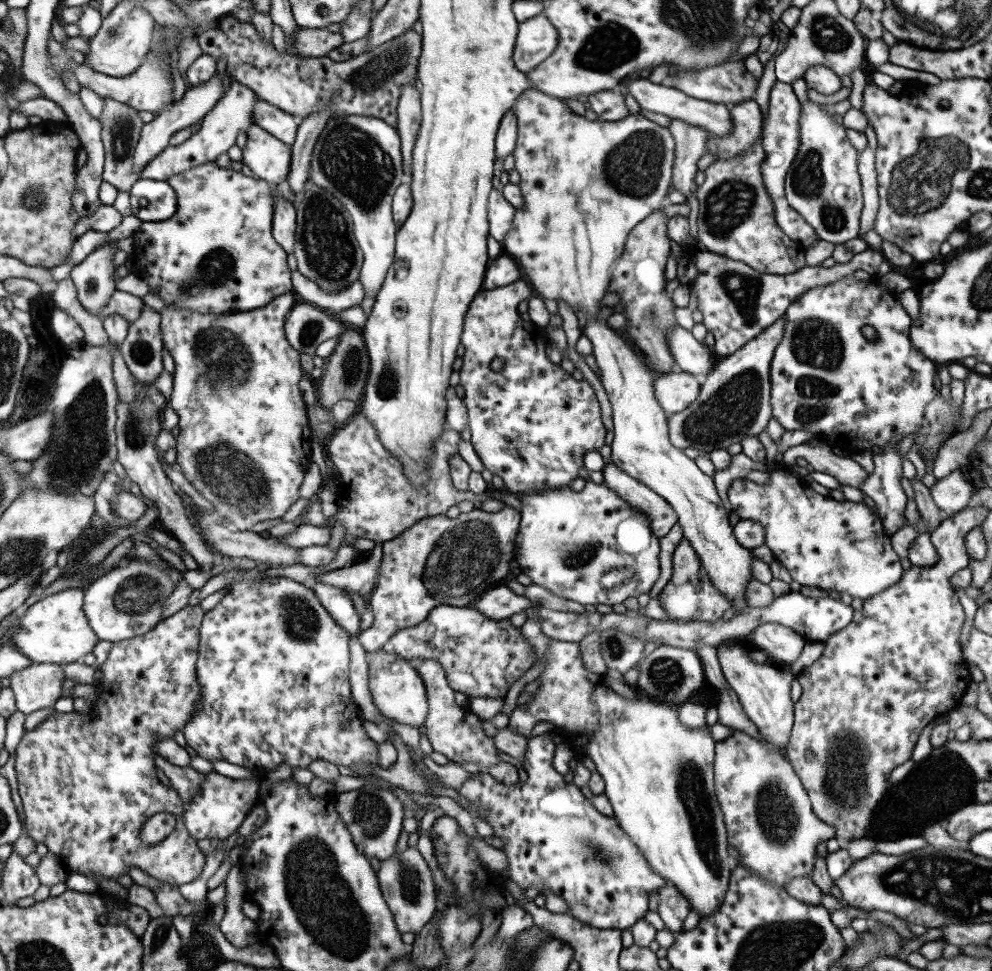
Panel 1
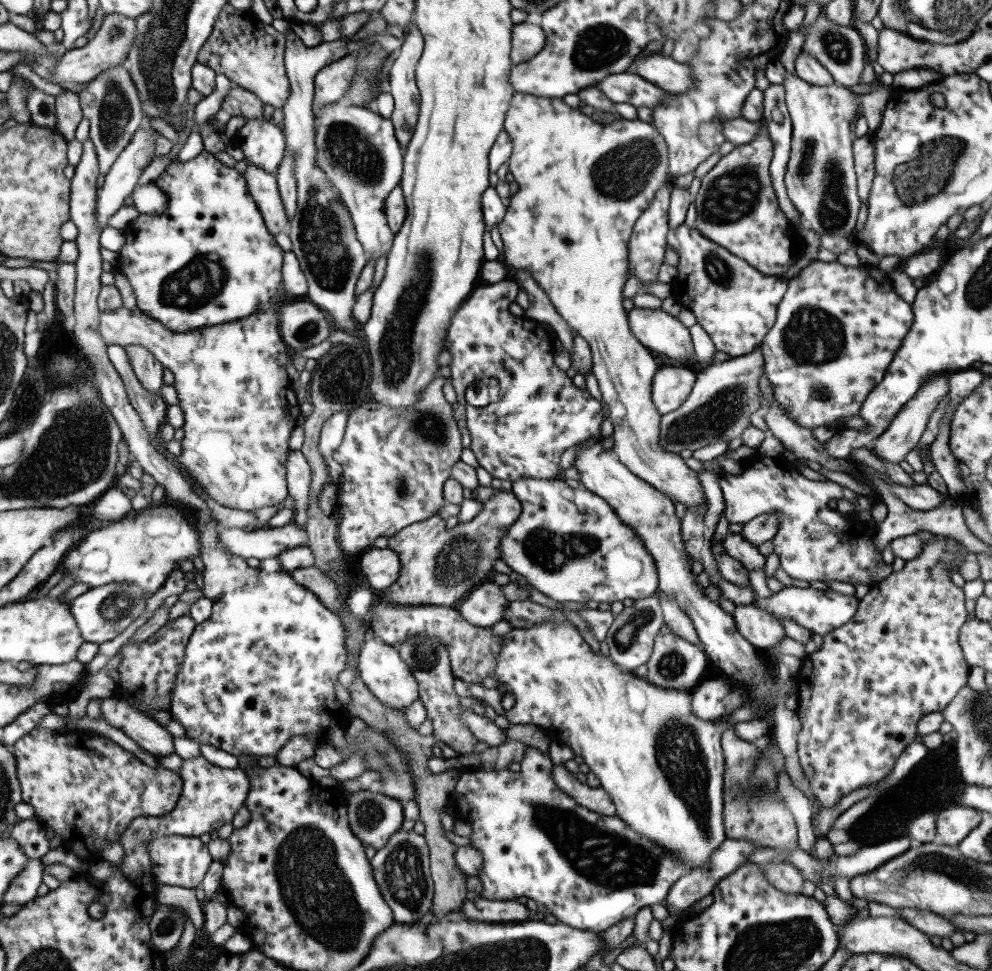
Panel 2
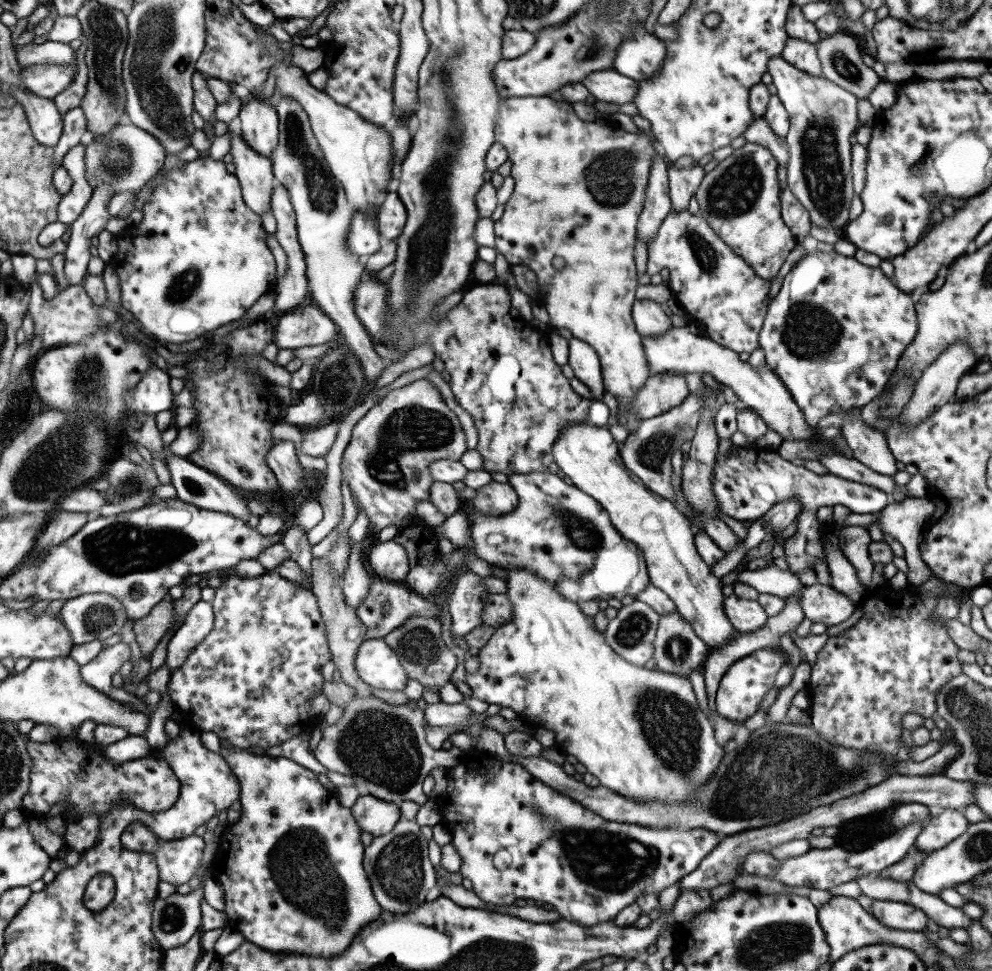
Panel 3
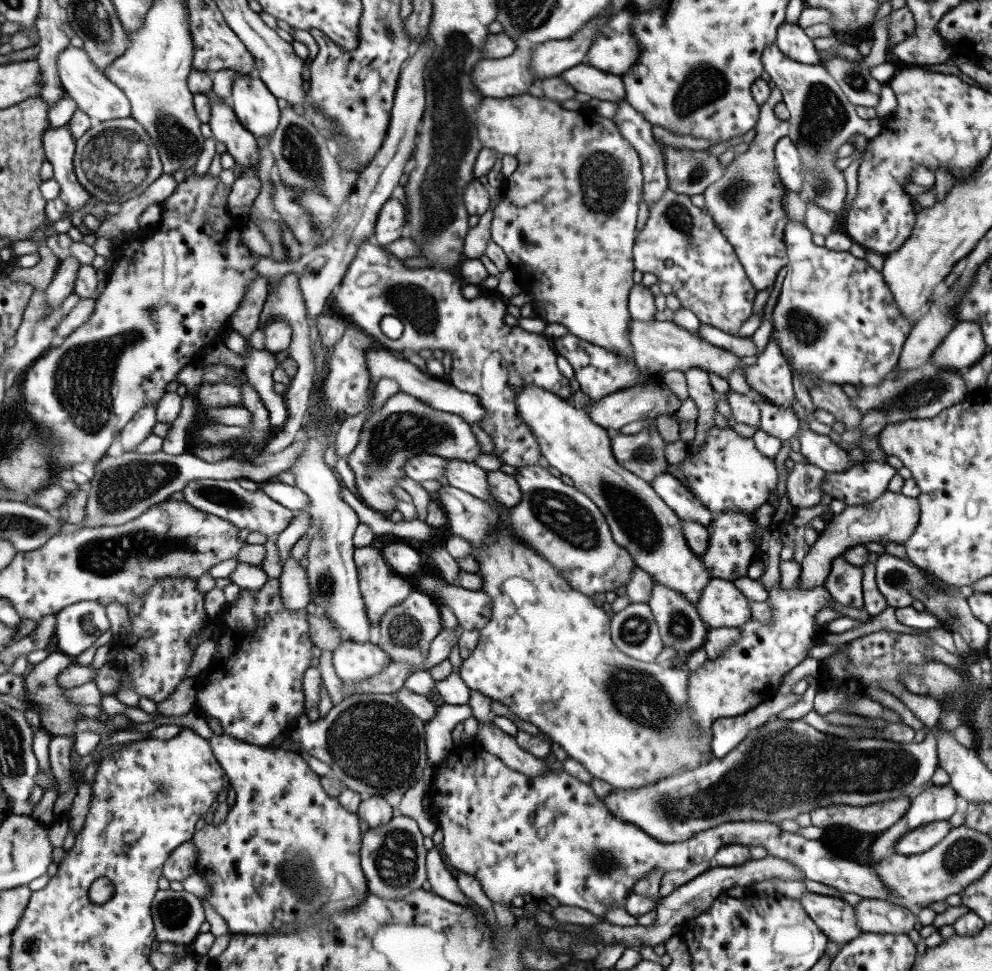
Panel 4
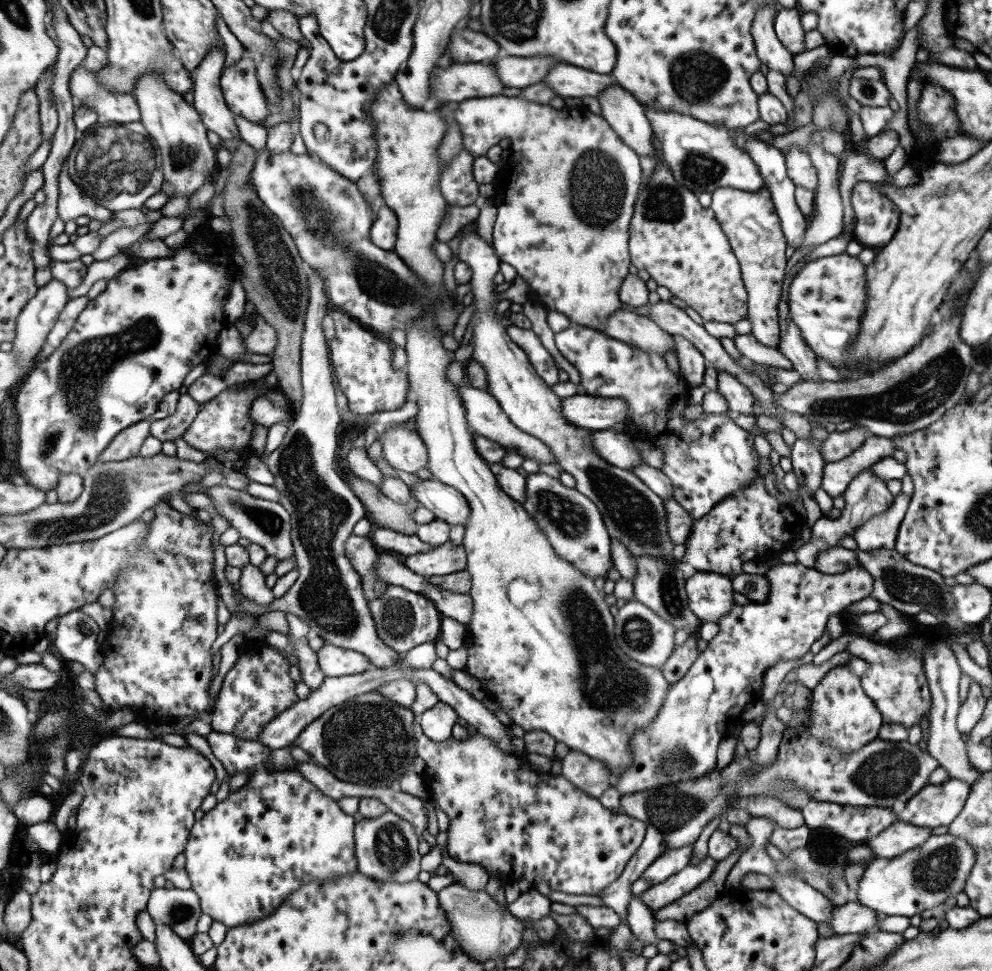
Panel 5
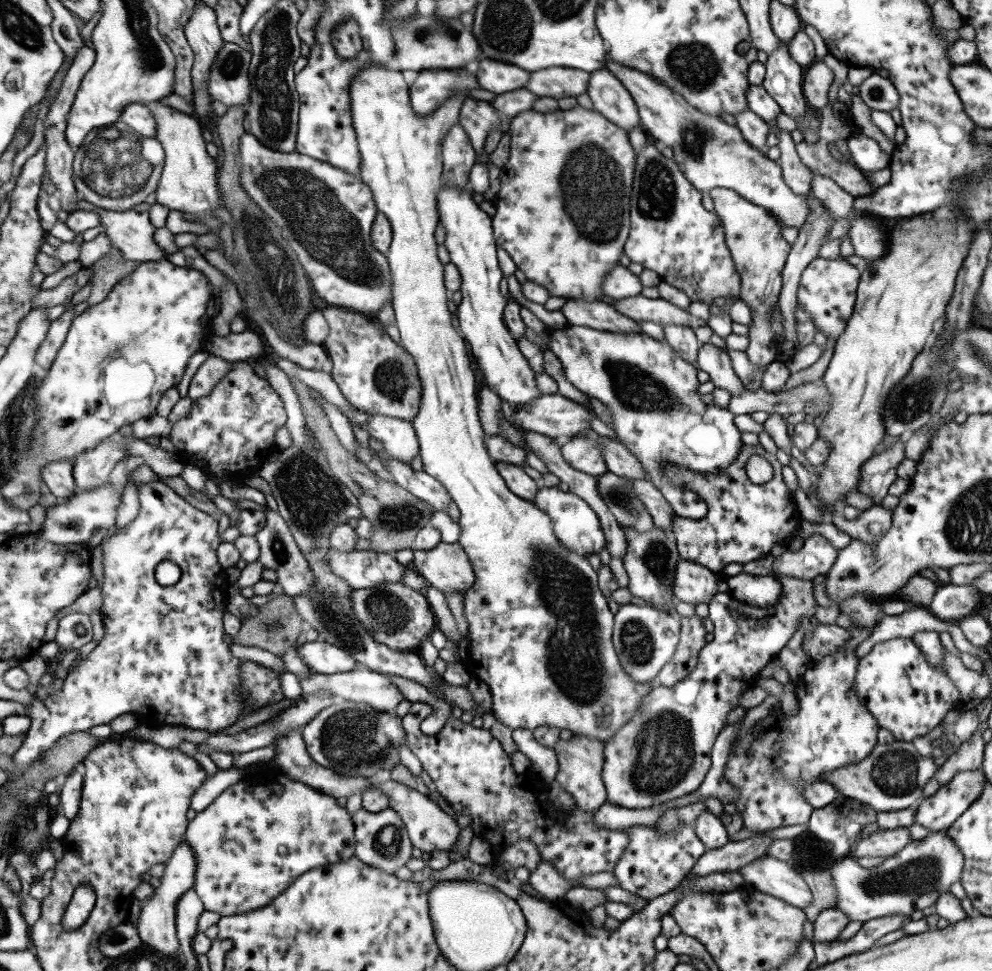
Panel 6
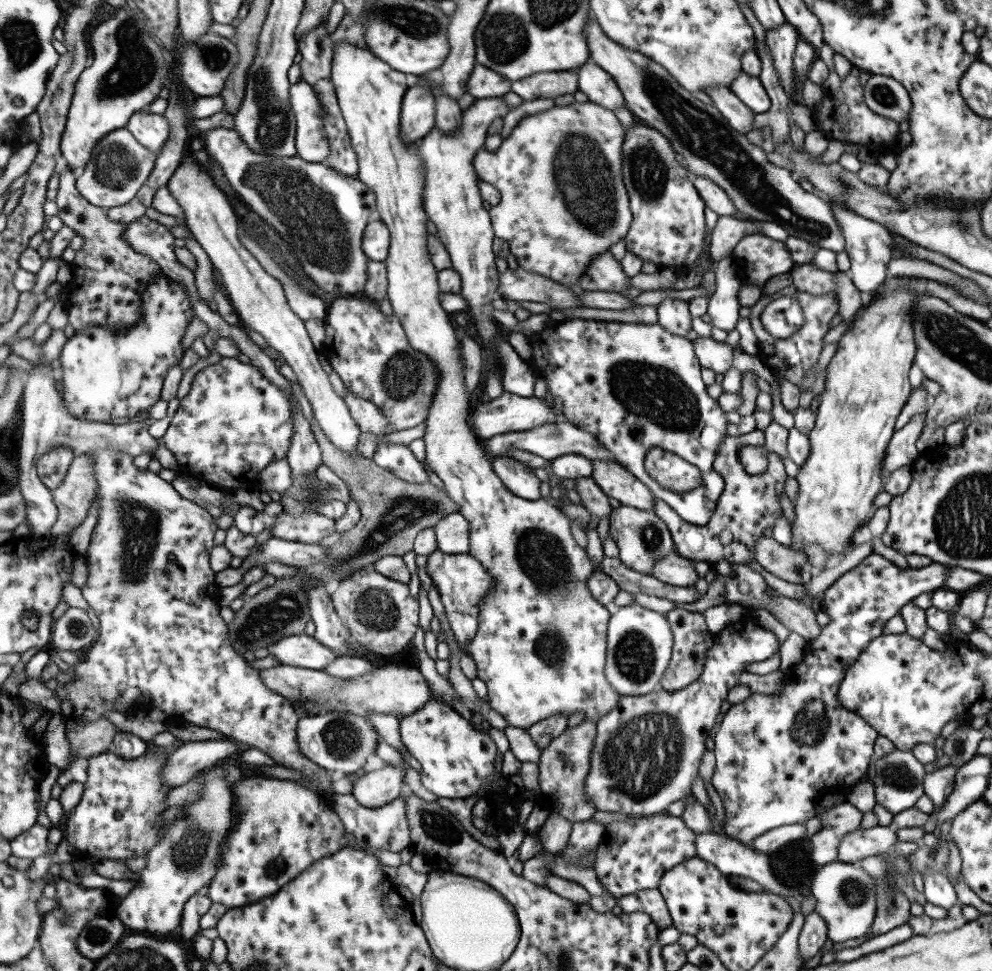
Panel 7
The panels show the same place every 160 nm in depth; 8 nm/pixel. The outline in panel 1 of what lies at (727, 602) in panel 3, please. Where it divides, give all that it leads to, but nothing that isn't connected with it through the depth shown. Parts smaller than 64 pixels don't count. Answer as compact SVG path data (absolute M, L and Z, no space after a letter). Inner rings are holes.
M761 623L747 636L748 646L765 651L769 662L777 666L793 663L805 642L794 630L775 623Z

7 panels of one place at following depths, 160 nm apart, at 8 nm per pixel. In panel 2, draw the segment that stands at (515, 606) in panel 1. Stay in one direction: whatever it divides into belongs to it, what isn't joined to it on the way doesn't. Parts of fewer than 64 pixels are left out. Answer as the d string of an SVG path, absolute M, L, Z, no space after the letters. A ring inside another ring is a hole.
M483 580L454 608L457 609L469 624L478 627L490 627L503 618L503 611L508 604L501 587L490 580Z

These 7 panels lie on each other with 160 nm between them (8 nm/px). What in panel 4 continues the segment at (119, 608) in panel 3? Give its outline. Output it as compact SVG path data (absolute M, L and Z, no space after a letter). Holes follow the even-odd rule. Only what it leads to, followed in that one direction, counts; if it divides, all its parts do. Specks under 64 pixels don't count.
M90 600L75 603L56 615L56 644L59 650L76 659L109 628L111 622L104 604Z

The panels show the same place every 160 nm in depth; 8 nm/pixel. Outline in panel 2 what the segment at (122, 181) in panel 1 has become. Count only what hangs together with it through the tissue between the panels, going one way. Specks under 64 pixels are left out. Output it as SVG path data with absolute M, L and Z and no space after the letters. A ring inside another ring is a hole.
M120 66L110 68L88 83L88 87L78 93L84 116L90 121L89 136L97 147L100 171L106 175L113 166L116 156L130 141L141 122L142 110L138 92L129 73Z

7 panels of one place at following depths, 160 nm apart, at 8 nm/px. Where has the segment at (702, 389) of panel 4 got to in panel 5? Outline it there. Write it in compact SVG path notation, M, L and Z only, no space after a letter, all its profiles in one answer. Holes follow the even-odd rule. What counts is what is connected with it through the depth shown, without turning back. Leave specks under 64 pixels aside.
M672 335L672 339L678 360L678 373L685 381L688 381L691 389L701 386L704 367L707 365L703 356L686 338Z

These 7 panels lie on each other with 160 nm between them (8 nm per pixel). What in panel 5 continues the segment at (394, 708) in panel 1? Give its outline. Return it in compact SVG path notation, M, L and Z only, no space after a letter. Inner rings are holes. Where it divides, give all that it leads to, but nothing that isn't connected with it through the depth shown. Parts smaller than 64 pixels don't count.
M327 643L316 652L317 664L325 677L359 674L370 668L361 653Z

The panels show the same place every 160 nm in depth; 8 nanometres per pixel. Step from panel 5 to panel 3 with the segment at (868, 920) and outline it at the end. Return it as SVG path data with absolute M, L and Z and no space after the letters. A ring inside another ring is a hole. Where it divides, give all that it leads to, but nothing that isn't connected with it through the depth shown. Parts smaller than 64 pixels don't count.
M885 900L871 902L871 914L877 922L893 930L921 931L930 919L913 906Z

